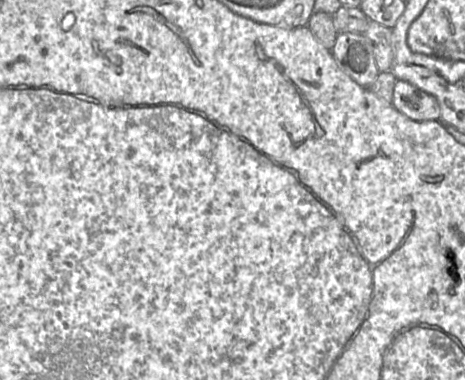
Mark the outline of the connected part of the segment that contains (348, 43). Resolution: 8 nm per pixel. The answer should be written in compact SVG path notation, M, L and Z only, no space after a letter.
M338 33L331 53L338 66L364 88L370 88L380 73L373 46L362 33Z

